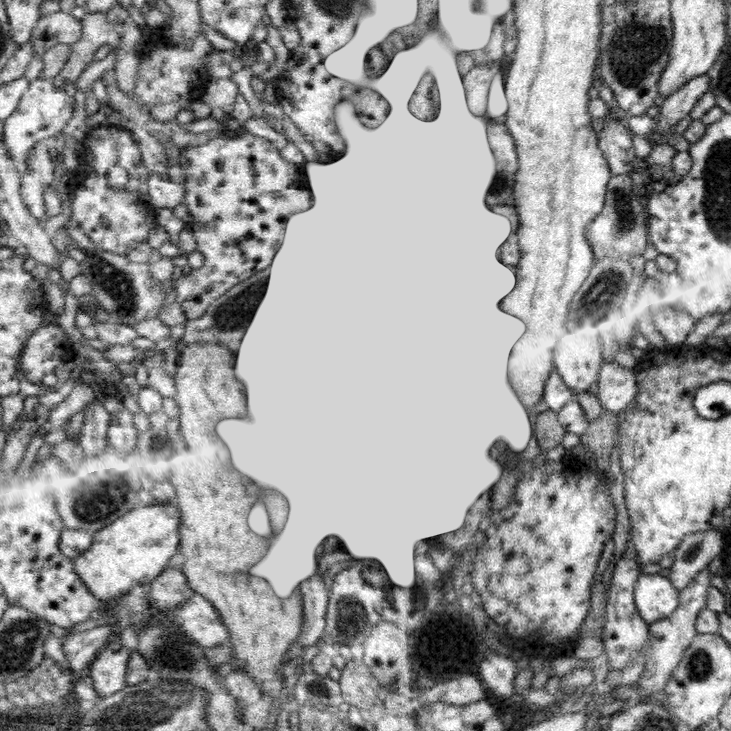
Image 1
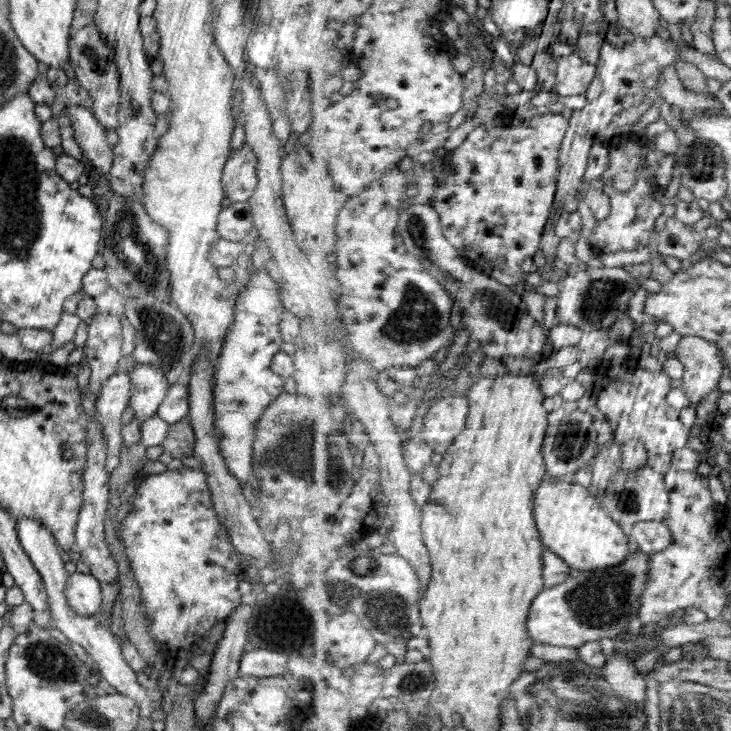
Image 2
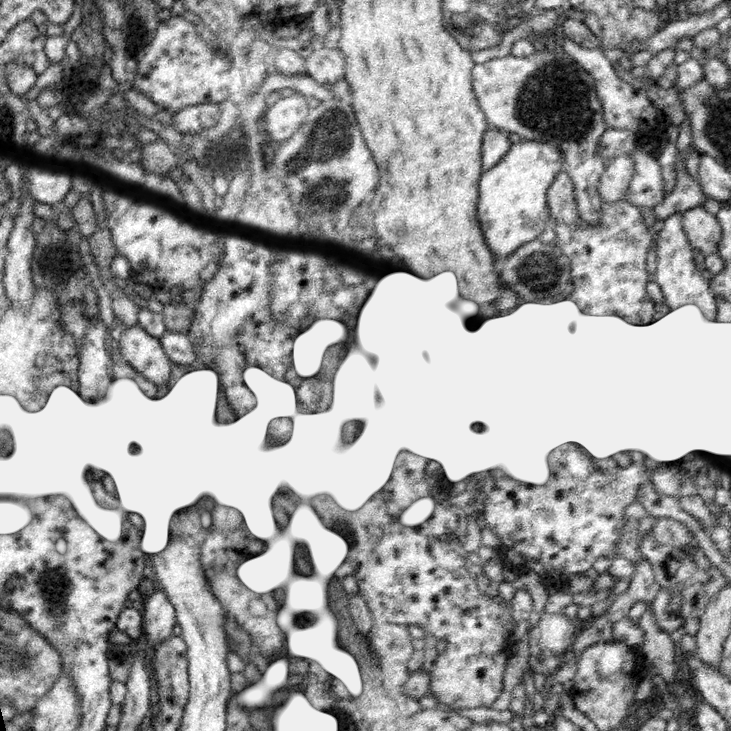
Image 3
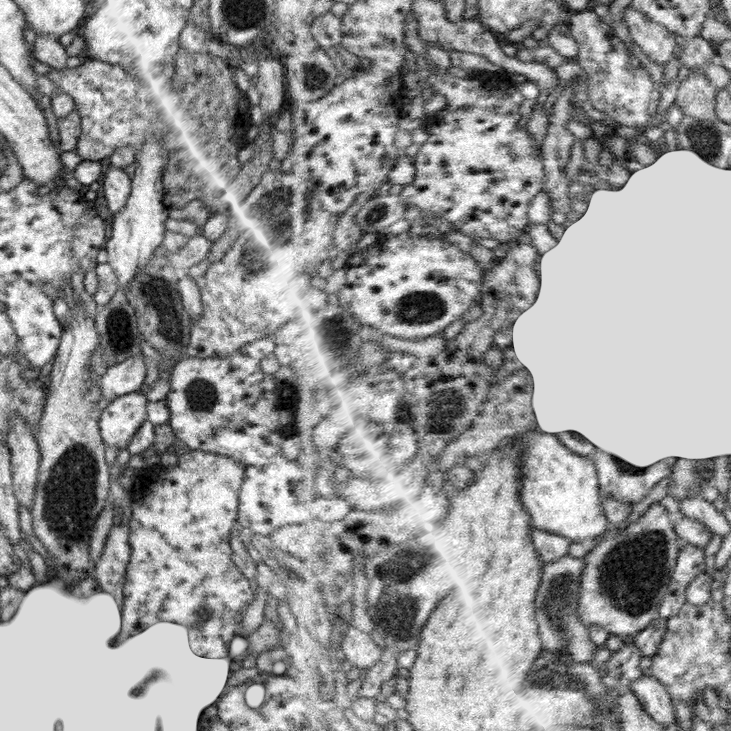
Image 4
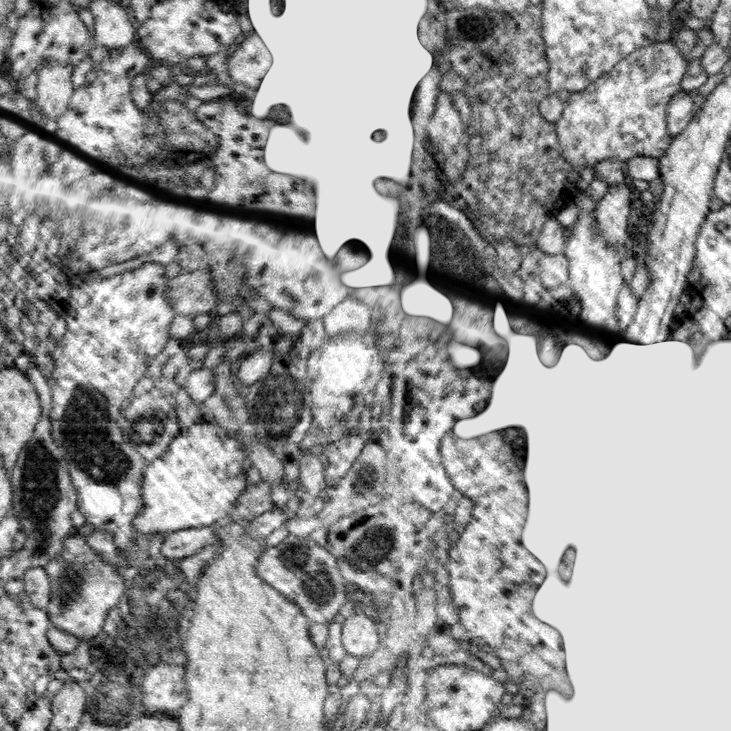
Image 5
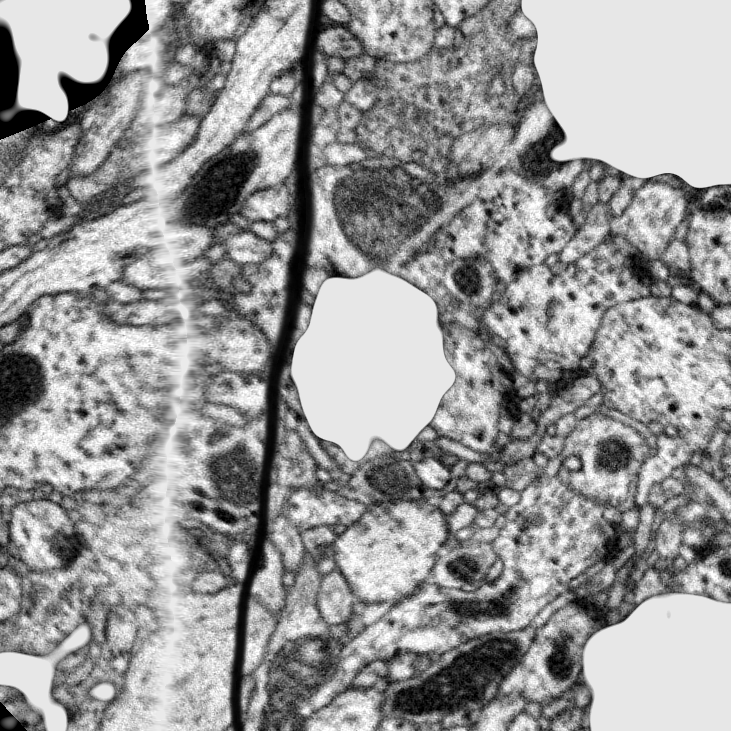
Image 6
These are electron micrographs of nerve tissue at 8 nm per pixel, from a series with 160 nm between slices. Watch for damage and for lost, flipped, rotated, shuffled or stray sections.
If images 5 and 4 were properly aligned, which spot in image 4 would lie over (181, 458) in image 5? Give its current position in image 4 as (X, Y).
(554, 448)

